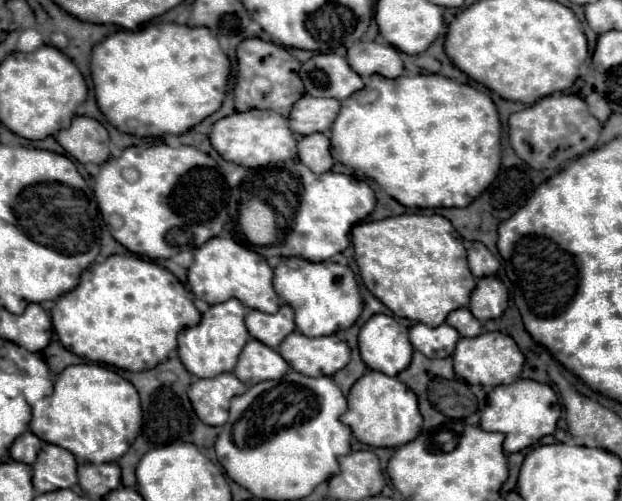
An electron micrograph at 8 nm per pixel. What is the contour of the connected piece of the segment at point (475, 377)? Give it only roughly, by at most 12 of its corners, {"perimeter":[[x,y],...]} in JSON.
{"perimeter":[[509,335],[461,337],[457,375],[495,387],[521,375],[525,357]]}

